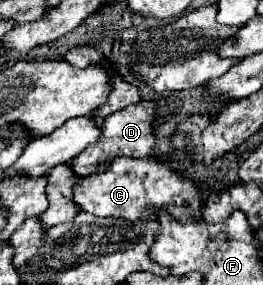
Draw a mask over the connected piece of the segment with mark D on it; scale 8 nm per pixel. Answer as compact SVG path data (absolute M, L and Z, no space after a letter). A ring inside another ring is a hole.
M148 100L144 104L128 106L124 110L118 110L114 114L110 114L102 124L102 138L98 142L94 142L92 146L88 146L88 150L84 150L84 154L78 154L72 160L74 172L78 176L94 174L96 168L90 168L90 166L108 164L118 156L132 156L132 158L150 158L150 156L154 156L156 154L156 134L152 132L152 128L154 128L156 110L158 110L158 106Z

